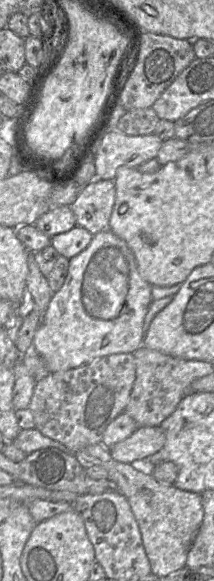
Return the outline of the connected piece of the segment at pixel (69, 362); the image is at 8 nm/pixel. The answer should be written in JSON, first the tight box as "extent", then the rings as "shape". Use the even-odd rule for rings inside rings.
{"extent":[33,229,152,373],"shape":[[[110,229],[95,234],[89,246],[70,259],[63,286],[53,294],[42,322],[36,330],[33,347],[50,373],[78,368],[117,353],[134,353],[143,345],[144,318],[152,302],[152,285],[139,274],[133,252],[127,243]]]}

